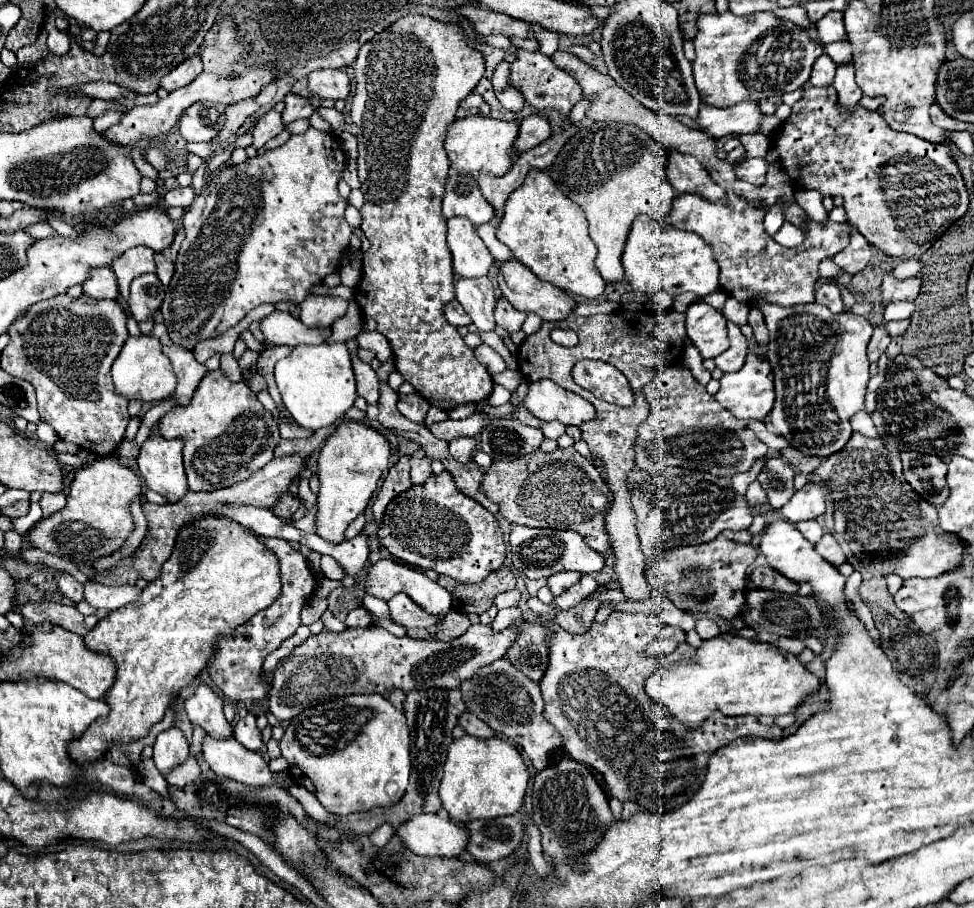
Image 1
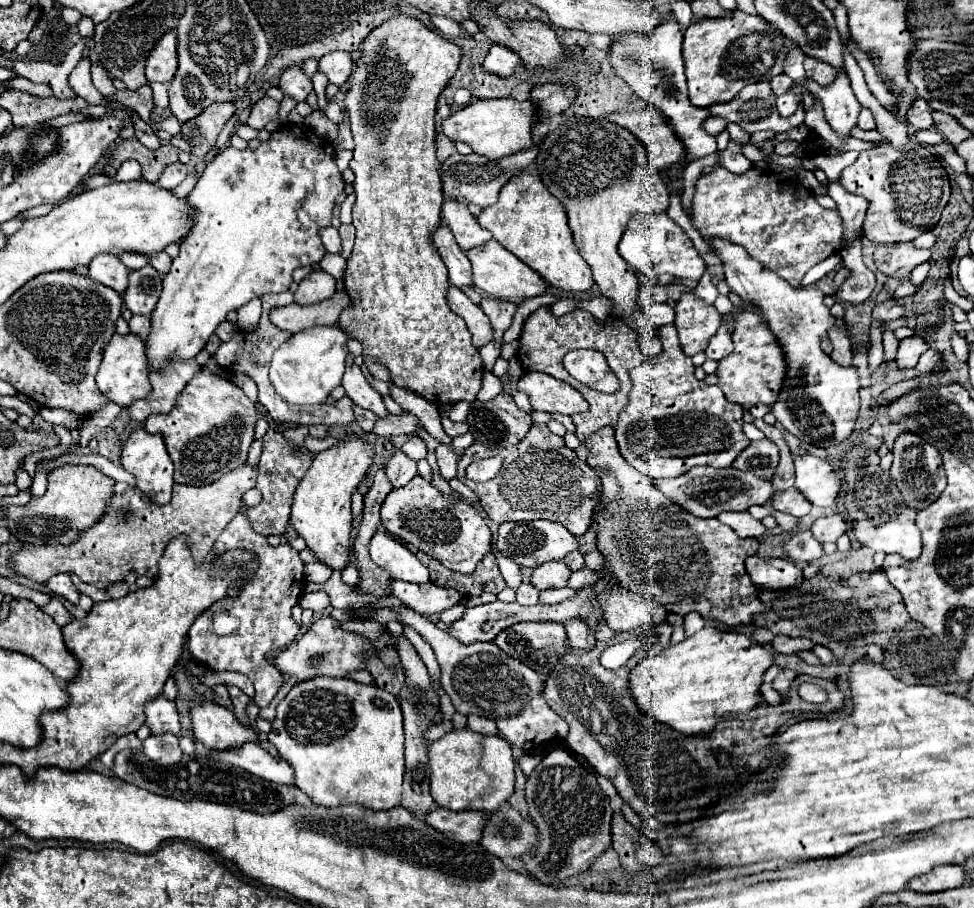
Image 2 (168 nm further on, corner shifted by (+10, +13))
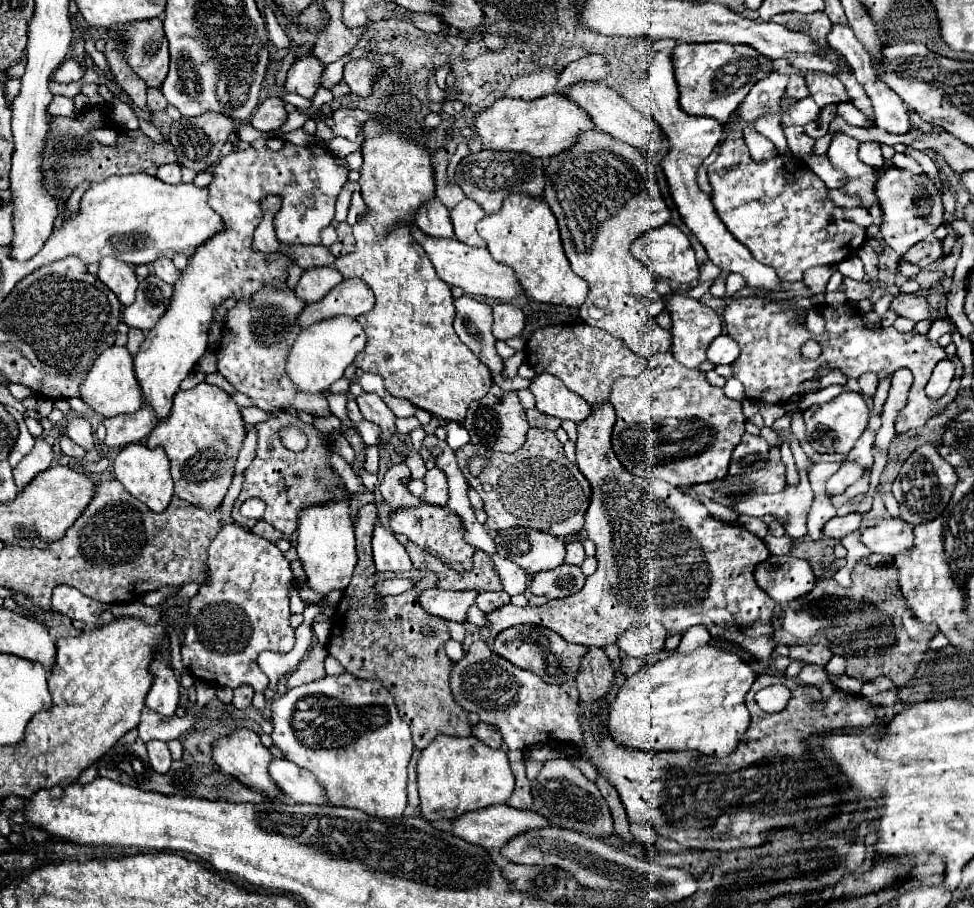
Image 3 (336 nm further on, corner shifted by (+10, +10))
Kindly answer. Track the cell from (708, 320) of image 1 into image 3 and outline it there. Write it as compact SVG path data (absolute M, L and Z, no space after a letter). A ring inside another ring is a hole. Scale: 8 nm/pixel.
M673 295L667 301L667 309L671 311L671 319L673 319L673 355L679 363L683 363L685 367L699 367L707 357L705 357L705 349L709 347L709 343L721 335L721 319L719 315L703 305L697 299L691 299L687 295Z

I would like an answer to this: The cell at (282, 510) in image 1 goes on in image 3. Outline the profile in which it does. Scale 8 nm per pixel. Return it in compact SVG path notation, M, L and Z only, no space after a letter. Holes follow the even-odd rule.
M273 411L271 417L263 423L257 425L259 429L259 443L257 443L257 455L253 459L253 463L247 467L245 471L245 483L243 489L239 493L239 497L235 499L233 505L233 519L247 527L253 529L257 519L247 519L241 517L239 507L245 499L249 497L259 497L261 501L265 501L265 515L263 521L267 521L269 525L273 525L277 531L281 531L283 535L291 535L295 531L295 523L297 523L297 507L305 507L305 503L317 503L325 497L327 493L327 479L329 479L329 497L333 497L335 493L341 495L341 491L345 491L345 485L341 481L341 477L337 473L333 475L325 475L325 471L333 471L327 463L327 447L321 443L321 435L317 433L317 429L313 425L305 425L301 419L293 417L287 411ZM295 425L301 431L305 431L309 445L301 451L301 453L291 453L287 447L283 447L281 443L281 435L279 431L283 427Z

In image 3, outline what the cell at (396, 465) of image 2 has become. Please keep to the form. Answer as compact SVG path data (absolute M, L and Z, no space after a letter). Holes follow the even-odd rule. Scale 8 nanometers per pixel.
M397 463L389 467L389 471L383 477L383 483L379 487L383 499L391 505L391 509L397 507L417 507L421 503L419 497L413 497L409 491L409 481L411 481L411 471L405 463Z

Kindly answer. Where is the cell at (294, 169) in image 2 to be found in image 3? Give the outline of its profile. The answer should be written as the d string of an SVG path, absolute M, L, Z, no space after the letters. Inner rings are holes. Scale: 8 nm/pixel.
M285 141L281 151L267 147L233 151L213 165L213 181L209 183L209 205L221 215L223 229L201 243L189 265L181 271L173 285L173 297L157 325L147 331L147 337L135 355L135 375L143 397L159 413L159 419L169 415L173 395L181 381L193 371L195 363L207 349L209 327L215 321L215 307L227 299L249 301L263 287L281 289L289 277L287 269L295 261L285 253L259 253L251 247L253 231L263 219L261 199L281 195L283 207L275 213L273 225L279 243L285 245L319 245L321 229L333 221L335 201L347 181L347 169L337 165L335 155L321 145L299 147Z

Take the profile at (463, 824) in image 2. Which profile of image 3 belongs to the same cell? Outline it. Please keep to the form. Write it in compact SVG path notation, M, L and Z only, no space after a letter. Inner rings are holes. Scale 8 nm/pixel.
M491 805L487 809L479 809L479 811L469 811L457 819L451 821L451 833L465 839L467 843L473 845L481 845L487 851L495 851L501 849L509 837L519 835L521 831L529 831L529 829L541 829L547 827L549 823L545 823L545 819L541 819L541 815L533 813L533 811L521 811L521 809L513 809L509 805Z

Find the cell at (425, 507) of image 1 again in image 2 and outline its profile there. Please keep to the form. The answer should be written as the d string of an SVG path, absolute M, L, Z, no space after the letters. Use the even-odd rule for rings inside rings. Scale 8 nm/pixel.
M415 476L407 486L391 490L381 508L381 520L389 534L439 560L445 568L471 574L477 562L491 550L491 532L481 512L463 500L441 494L431 482Z

